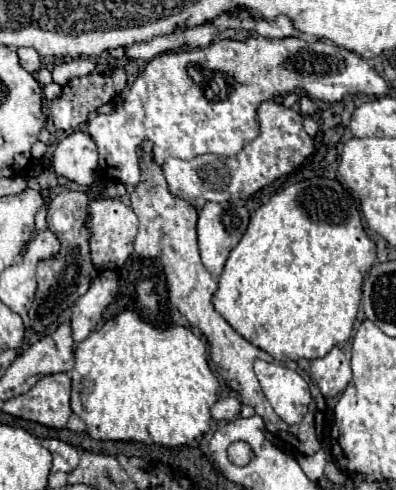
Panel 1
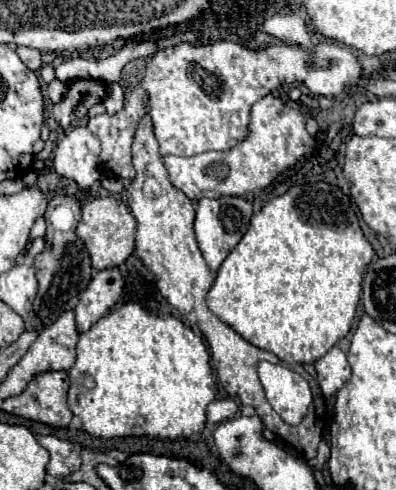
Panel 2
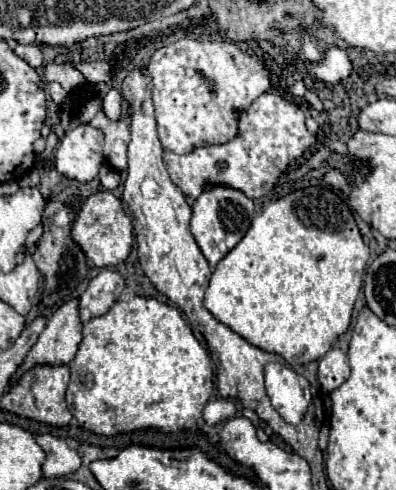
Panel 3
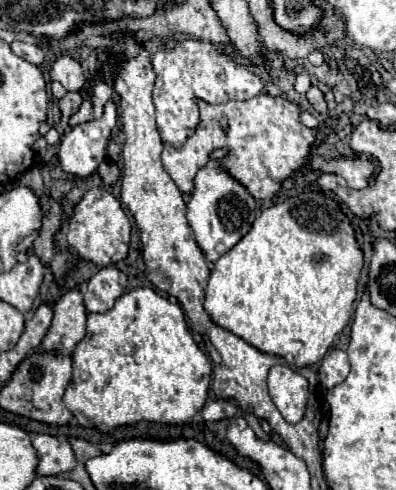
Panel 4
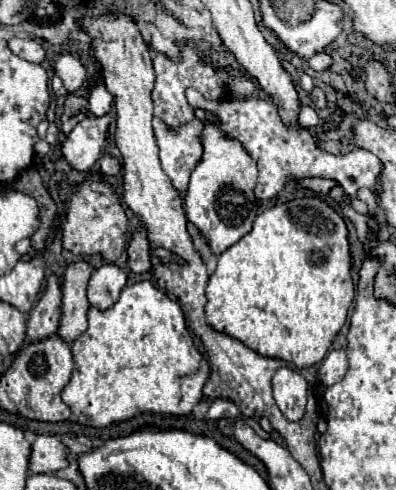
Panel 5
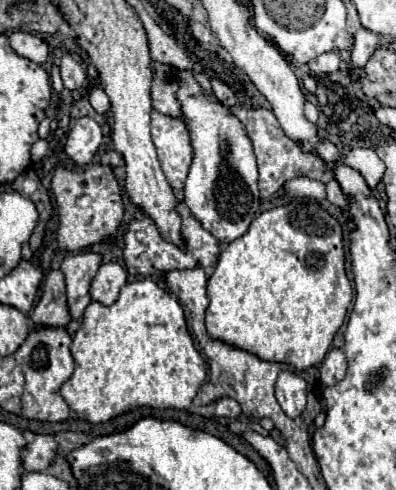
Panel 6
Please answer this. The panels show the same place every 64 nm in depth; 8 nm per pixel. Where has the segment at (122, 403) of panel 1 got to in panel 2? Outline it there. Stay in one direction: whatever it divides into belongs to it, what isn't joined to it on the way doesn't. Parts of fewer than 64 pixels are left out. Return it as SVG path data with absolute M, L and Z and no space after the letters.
M126 302L100 318L88 332L80 334L76 364L68 370L68 408L82 420L88 434L100 438L152 436L190 438L206 424L206 406L216 398L216 378L210 368L210 354L202 342L176 316L158 316L140 302Z

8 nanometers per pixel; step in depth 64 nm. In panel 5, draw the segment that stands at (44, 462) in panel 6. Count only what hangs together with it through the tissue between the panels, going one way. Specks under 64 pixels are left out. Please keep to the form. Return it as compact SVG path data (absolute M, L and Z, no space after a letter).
M38 436L30 452L30 472L46 474L68 466L66 446L56 436Z

